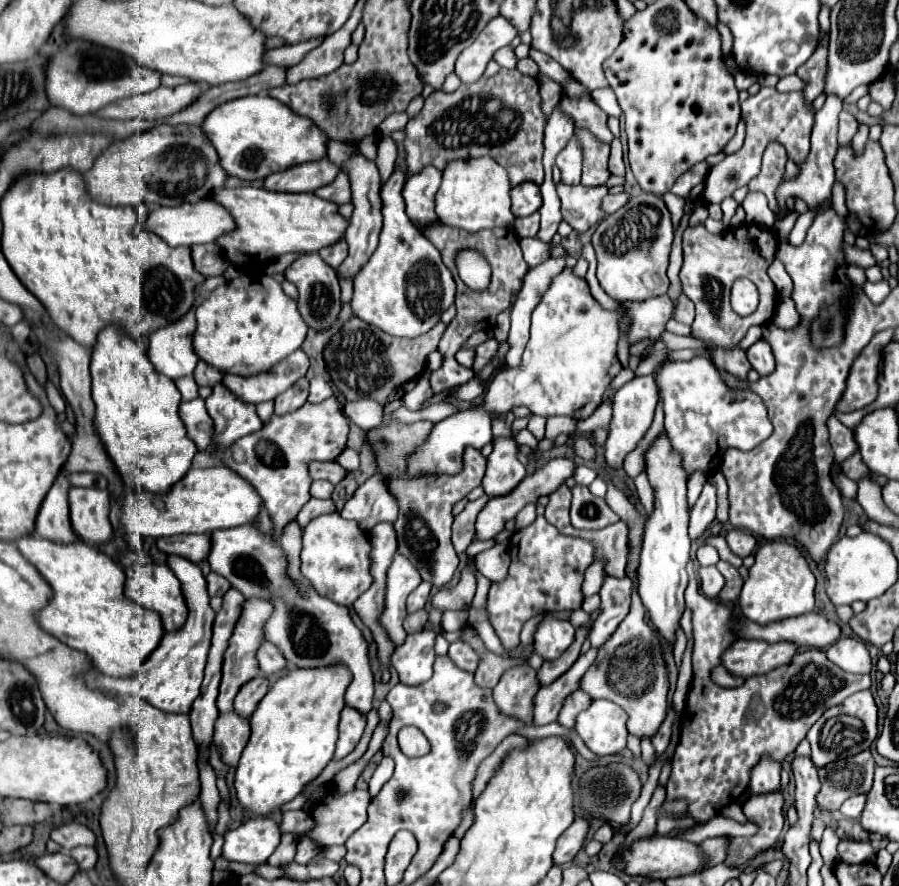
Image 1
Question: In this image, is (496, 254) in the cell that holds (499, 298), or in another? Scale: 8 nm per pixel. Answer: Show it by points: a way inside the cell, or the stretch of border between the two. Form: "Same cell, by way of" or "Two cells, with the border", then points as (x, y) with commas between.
Same cell, by way of (507, 293)

